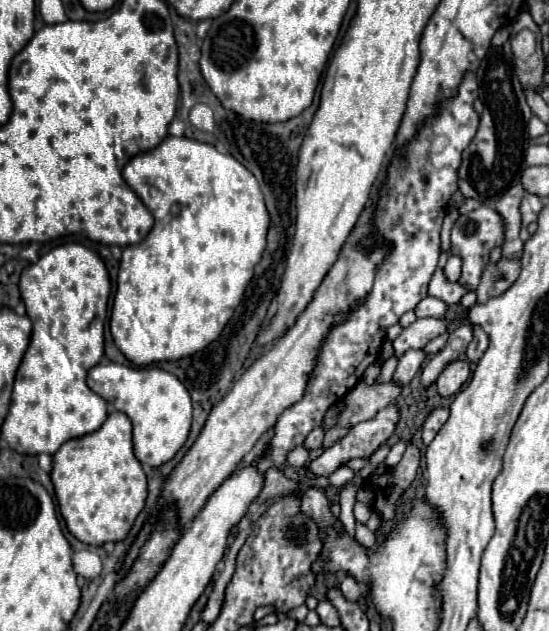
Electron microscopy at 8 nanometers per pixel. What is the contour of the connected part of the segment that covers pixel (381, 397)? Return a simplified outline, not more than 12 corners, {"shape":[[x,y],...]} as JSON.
{"shape":[[359,382],[323,448],[395,402],[401,386]]}

